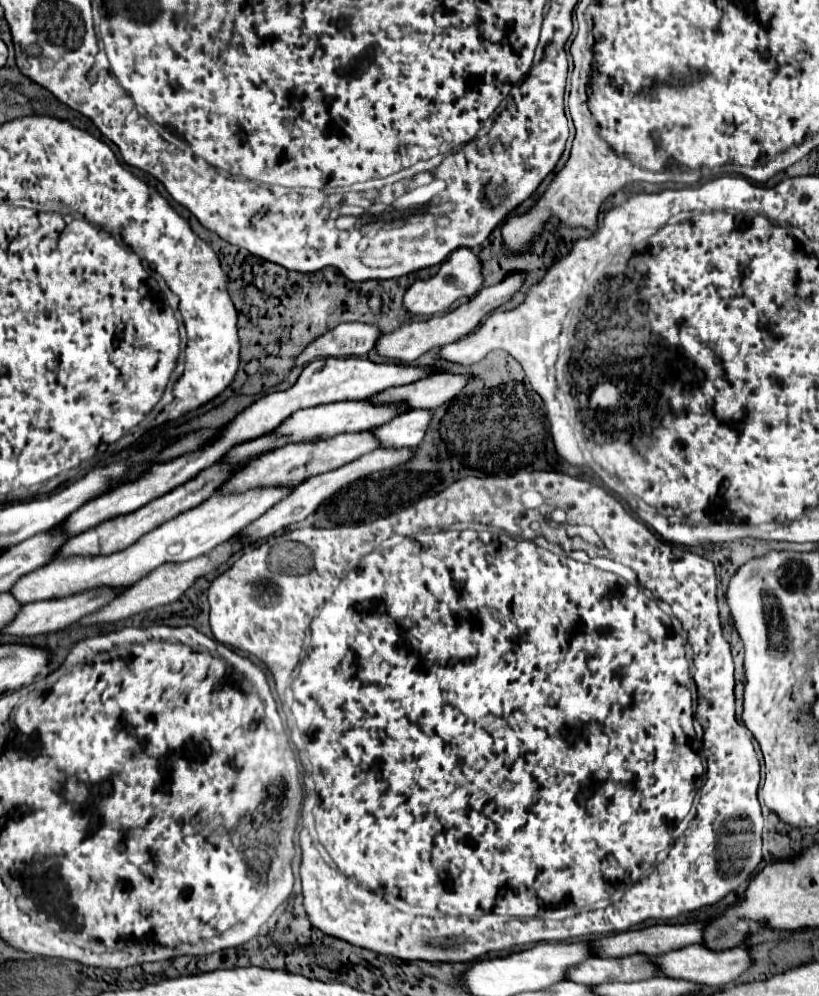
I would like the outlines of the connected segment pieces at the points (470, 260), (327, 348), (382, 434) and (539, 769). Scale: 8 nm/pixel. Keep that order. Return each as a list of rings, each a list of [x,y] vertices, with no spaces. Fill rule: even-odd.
[[[458,248],[450,254],[450,258],[440,266],[438,274],[428,280],[414,282],[406,296],[404,296],[404,308],[412,314],[442,314],[450,308],[454,300],[460,296],[474,296],[482,288],[482,272],[480,272],[480,260],[474,254],[468,254],[468,248]]]
[[[358,322],[340,324],[334,330],[328,330],[318,340],[314,340],[296,358],[296,366],[312,362],[312,360],[316,360],[316,356],[318,358],[326,358],[326,356],[362,358],[374,348],[378,334],[380,334],[380,330],[370,326],[370,324],[358,324]]]
[[[410,410],[396,416],[388,424],[380,424],[370,432],[376,436],[380,448],[414,448],[422,442],[424,432],[432,420],[430,410]]]
[[[520,470],[520,472],[514,472],[510,476],[484,476],[484,478],[466,476],[466,478],[452,482],[442,492],[432,494],[432,496],[424,496],[420,502],[406,506],[404,510],[390,514],[390,516],[378,516],[378,518],[368,520],[368,522],[358,522],[358,524],[333,528],[300,528],[300,530],[294,530],[294,532],[288,532],[288,534],[282,534],[282,536],[270,536],[262,544],[244,548],[238,554],[236,562],[226,572],[216,576],[212,586],[207,590],[208,600],[210,600],[210,626],[212,626],[212,632],[214,632],[214,638],[220,644],[226,644],[226,646],[230,646],[230,648],[234,648],[234,650],[238,650],[246,656],[248,654],[256,656],[272,670],[272,674],[276,678],[276,690],[278,690],[278,696],[280,696],[280,698],[274,698],[278,716],[284,722],[284,728],[290,732],[290,742],[304,768],[304,774],[312,776],[314,782],[316,782],[316,794],[318,794],[320,802],[312,810],[314,817],[310,812],[312,824],[316,822],[314,824],[315,830],[311,832],[310,829],[305,828],[305,824],[302,822],[299,824],[300,831],[298,834],[299,845],[302,850],[300,865],[302,894],[304,894],[304,908],[306,908],[310,922],[318,930],[322,930],[324,934],[342,938],[342,940],[350,942],[352,946],[368,948],[376,954],[396,956],[396,958],[402,958],[402,960],[472,962],[486,952],[510,950],[512,946],[522,946],[522,944],[574,941],[591,935],[626,932],[628,928],[632,928],[632,926],[636,926],[636,924],[640,924],[648,918],[672,918],[672,916],[678,916],[682,912],[692,912],[692,910],[698,910],[702,906],[710,906],[710,904],[718,902],[720,898],[724,898],[734,888],[738,888],[754,872],[754,868],[762,860],[762,828],[764,828],[762,788],[764,788],[764,778],[766,778],[766,760],[764,760],[764,752],[762,752],[764,765],[761,765],[761,760],[757,757],[754,746],[752,746],[752,734],[748,732],[748,728],[744,728],[742,715],[739,719],[741,722],[736,720],[735,667],[732,652],[730,652],[730,644],[726,642],[726,638],[722,634],[718,600],[716,600],[716,584],[718,584],[716,572],[714,572],[714,564],[710,560],[706,560],[706,558],[702,558],[694,552],[676,548],[674,544],[668,544],[668,542],[664,544],[652,530],[648,530],[648,526],[644,526],[642,522],[632,518],[610,492],[606,492],[604,488],[600,488],[600,486],[596,486],[586,479],[575,478],[563,472],[528,472],[528,470],[524,472],[524,470]],[[604,599],[608,599],[608,604],[599,604]],[[694,720],[698,720],[704,728],[704,754],[706,754],[706,760],[708,760],[708,772],[706,772],[706,784],[702,788],[700,802],[696,806],[694,818],[690,824],[678,828],[678,822],[689,814],[696,792],[698,792],[698,786],[700,786],[700,750],[696,750]]]

